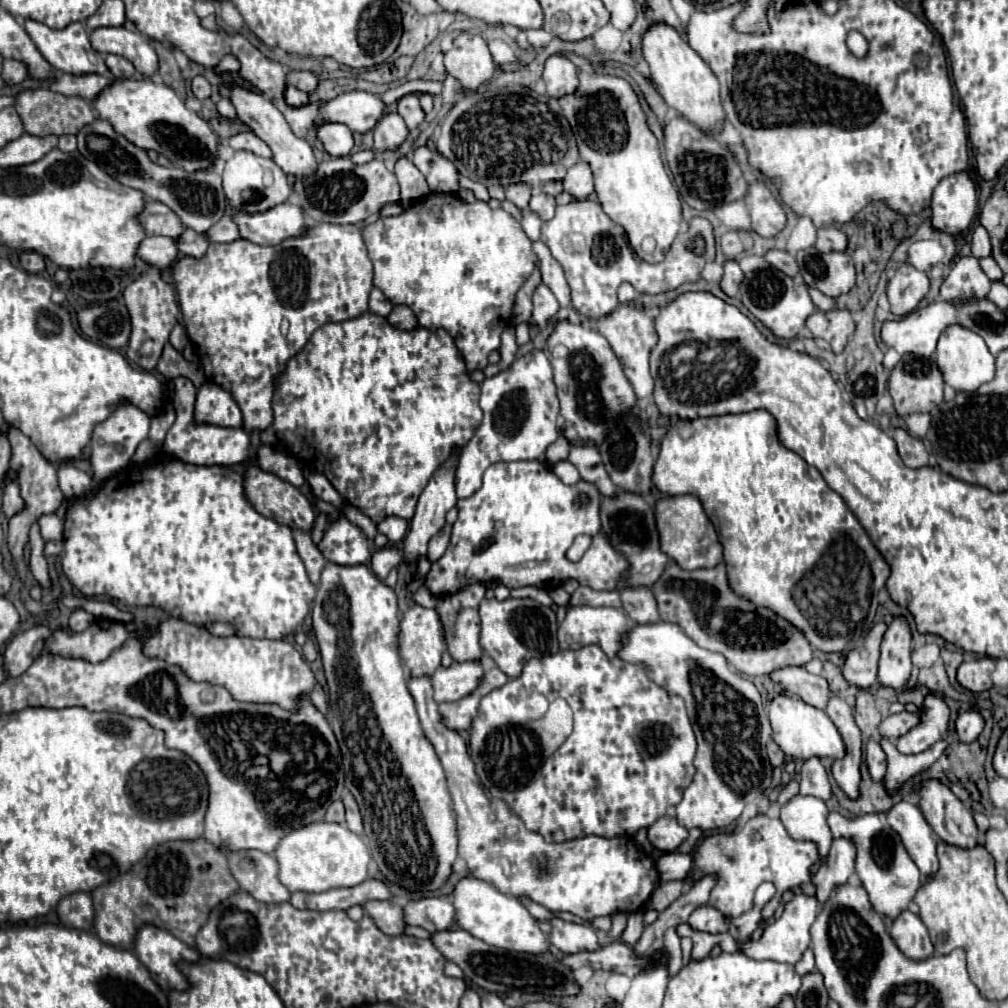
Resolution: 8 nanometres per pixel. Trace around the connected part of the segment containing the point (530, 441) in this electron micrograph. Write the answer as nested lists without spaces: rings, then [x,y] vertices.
[[[530,351],[526,355],[522,355],[520,359],[516,359],[506,371],[484,379],[482,383],[482,395],[480,395],[480,409],[484,413],[482,423],[478,425],[478,429],[474,431],[472,439],[464,445],[462,453],[460,453],[460,465],[456,471],[456,493],[458,499],[470,497],[474,491],[478,491],[480,483],[482,483],[482,475],[484,471],[498,463],[498,461],[534,461],[544,457],[544,451],[550,443],[554,443],[554,439],[558,437],[558,397],[556,397],[556,387],[554,387],[554,379],[552,379],[552,365],[546,357],[544,351]]]

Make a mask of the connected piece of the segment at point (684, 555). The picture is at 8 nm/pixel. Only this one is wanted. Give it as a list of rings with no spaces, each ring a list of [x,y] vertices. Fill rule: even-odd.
[[[692,495],[662,497],[656,503],[656,525],[660,531],[660,547],[682,569],[712,569],[722,561],[722,545],[716,529],[706,517],[700,501]]]

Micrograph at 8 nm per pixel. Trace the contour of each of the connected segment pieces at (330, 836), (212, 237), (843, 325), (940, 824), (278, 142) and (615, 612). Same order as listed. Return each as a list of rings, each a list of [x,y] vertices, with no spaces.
[[[316,821],[302,825],[278,841],[274,855],[278,859],[280,883],[286,885],[290,893],[322,893],[334,887],[354,887],[368,877],[370,851],[366,843],[340,823]]]
[[[224,215],[218,223],[214,223],[206,231],[206,239],[214,243],[230,243],[240,239],[240,235],[238,235],[238,227],[234,227],[234,221],[228,215]]]
[[[832,309],[832,311],[816,311],[806,321],[808,331],[812,337],[820,337],[830,343],[834,353],[842,353],[850,335],[854,333],[854,319],[846,309]]]
[[[938,779],[922,781],[916,797],[924,819],[942,841],[958,847],[976,845],[978,829],[970,809],[944,783]]]
[[[228,83],[228,85],[218,85],[218,93],[226,99],[232,101],[232,105],[236,107],[236,113],[238,113],[238,119],[242,123],[246,123],[252,133],[256,133],[260,139],[264,139],[268,143],[268,147],[272,149],[274,153],[274,163],[288,175],[294,175],[294,177],[302,177],[302,175],[308,175],[308,173],[314,173],[314,167],[318,167],[318,161],[316,161],[316,155],[314,155],[314,149],[310,143],[306,143],[304,139],[296,137],[292,131],[290,131],[290,125],[286,123],[284,115],[270,103],[270,99],[266,99],[262,93],[256,93],[256,91],[250,91],[242,85],[236,85],[236,83]]]
[[[578,605],[578,607],[568,609],[566,619],[558,627],[558,641],[560,641],[560,649],[578,649],[578,647],[586,647],[586,645],[598,645],[606,655],[616,657],[628,629],[630,629],[630,619],[620,609]]]

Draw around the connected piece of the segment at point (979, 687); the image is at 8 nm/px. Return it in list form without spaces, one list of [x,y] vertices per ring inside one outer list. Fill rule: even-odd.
[[[990,657],[964,661],[958,667],[958,683],[974,693],[988,691],[992,687],[992,679],[990,679],[992,671],[994,671],[994,659]]]

